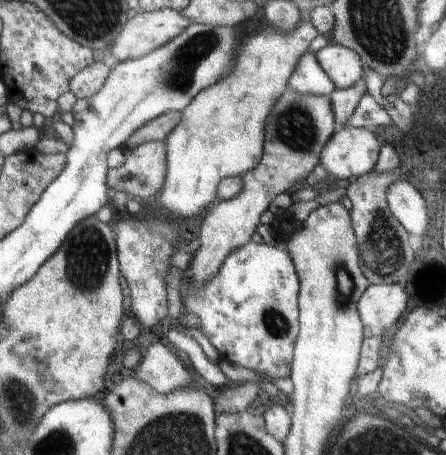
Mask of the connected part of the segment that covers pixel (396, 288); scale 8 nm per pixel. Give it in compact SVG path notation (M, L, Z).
M373 284L357 304L362 324L377 332L394 326L408 308L407 290L400 284Z

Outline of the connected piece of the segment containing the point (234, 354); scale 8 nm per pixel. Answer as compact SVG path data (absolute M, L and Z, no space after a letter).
M249 242L234 250L226 260L220 276L210 280L206 288L187 284L184 302L187 312L202 320L201 330L220 354L220 359L229 360L236 366L250 368L266 378L280 379L290 376L294 358L294 342L299 331L299 278L288 252L282 247L266 243Z

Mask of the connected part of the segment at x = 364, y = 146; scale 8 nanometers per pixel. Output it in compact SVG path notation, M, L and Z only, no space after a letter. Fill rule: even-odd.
M344 126L338 129L322 151L322 167L333 179L360 178L377 166L381 146L367 128Z

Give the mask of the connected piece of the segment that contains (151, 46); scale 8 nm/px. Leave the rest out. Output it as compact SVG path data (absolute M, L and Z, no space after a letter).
M142 10L128 21L110 53L116 56L118 63L144 58L172 42L192 25L192 18L181 10Z

